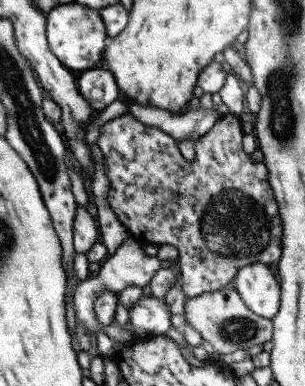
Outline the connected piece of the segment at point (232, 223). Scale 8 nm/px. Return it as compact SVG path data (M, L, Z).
M131 111L117 117L100 127L100 134L97 139L105 160L107 161L109 176L112 180L112 189L109 192L109 202L113 206L114 211L119 215L119 218L129 227L133 237L143 244L148 242L156 243L157 245L171 244L180 251L180 266L182 270L183 286L182 290L189 298L195 298L208 292L215 292L229 286L233 280L236 280L241 269L251 264L264 262L265 264L273 264L277 266L284 255L284 218L282 217L280 206L277 201L277 196L273 190L272 182L270 181L270 168L266 165L266 161L256 163L244 147L246 134L243 130L243 120L239 114L229 112L205 135L196 141L197 158L190 161L180 148L180 142L168 132L156 125L145 124L141 119L138 119Z

